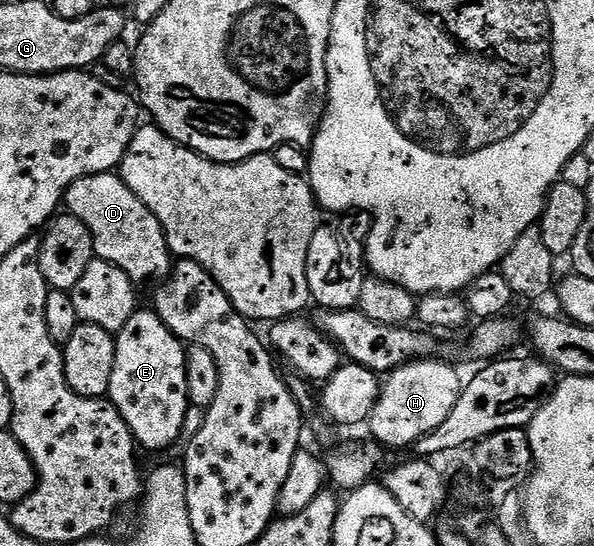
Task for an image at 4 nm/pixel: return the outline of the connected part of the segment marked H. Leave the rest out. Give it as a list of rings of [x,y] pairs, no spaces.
[[[437,359],[410,361],[401,365],[381,382],[378,402],[370,413],[369,436],[383,447],[391,450],[412,447],[424,435],[436,431],[448,415],[452,415],[452,407],[456,407],[456,399],[464,388],[463,378],[458,378],[453,364]]]

